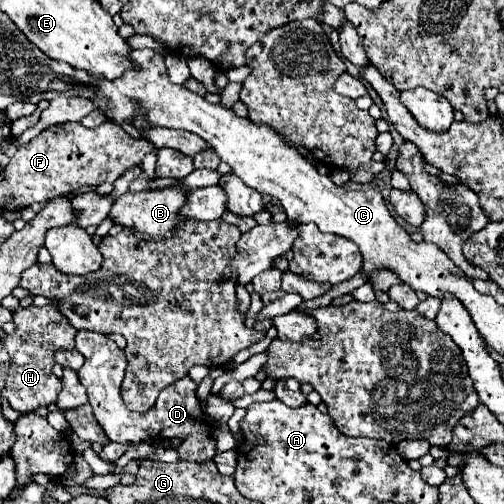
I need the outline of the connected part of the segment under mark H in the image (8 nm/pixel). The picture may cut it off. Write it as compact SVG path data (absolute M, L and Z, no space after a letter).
M31 305L25 309L19 307L13 313L13 321L17 323L17 331L13 335L7 335L3 341L10 365L1 395L9 401L9 405L15 411L27 413L57 401L57 395L61 391L61 379L55 377L51 371L56 364L55 352L57 349L75 347L77 329L65 319L65 315L55 305L45 305L45 307Z

